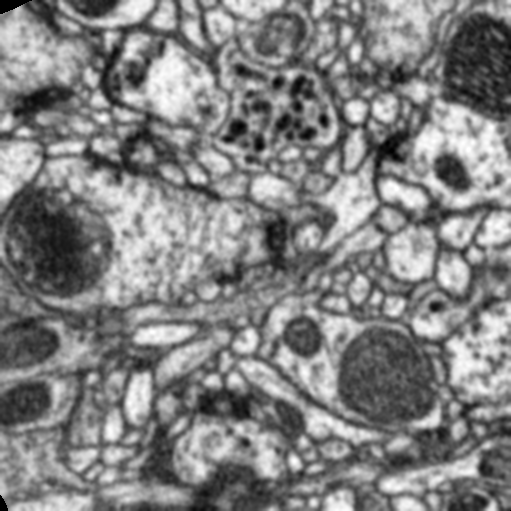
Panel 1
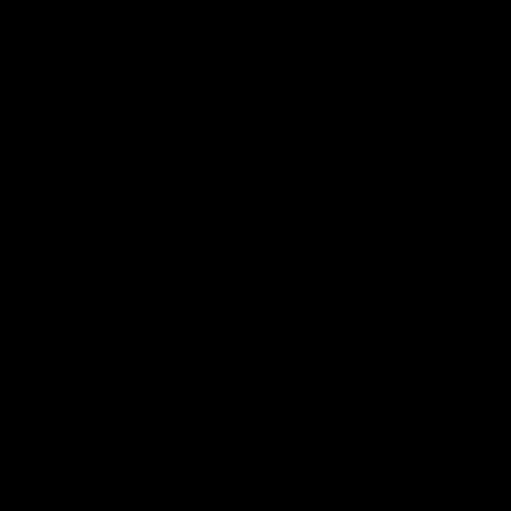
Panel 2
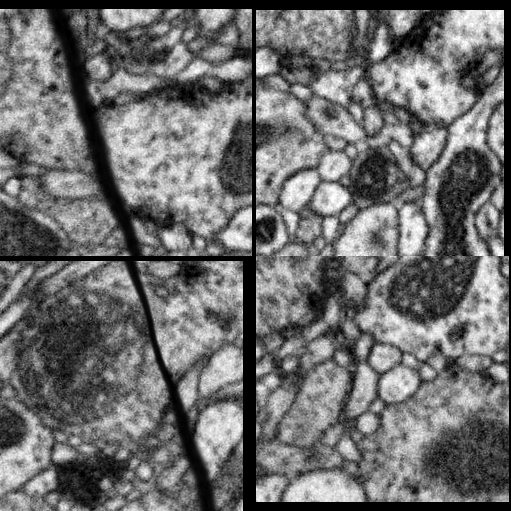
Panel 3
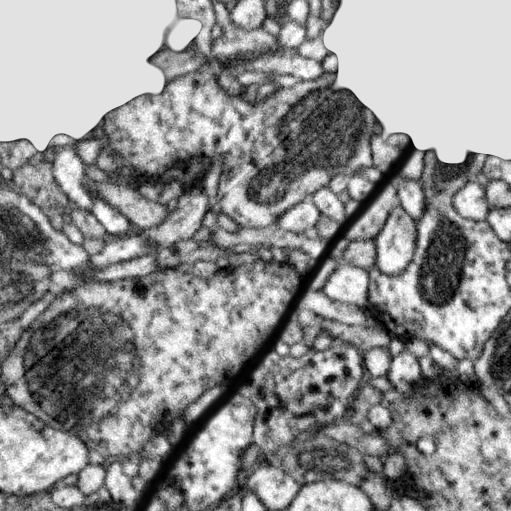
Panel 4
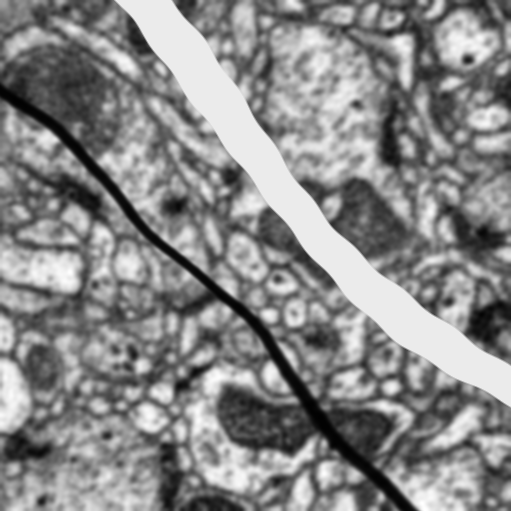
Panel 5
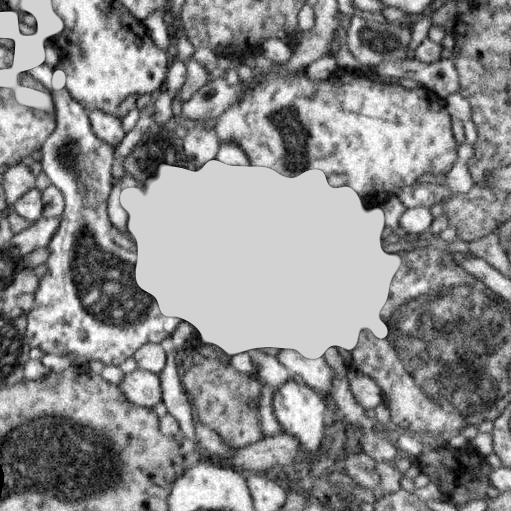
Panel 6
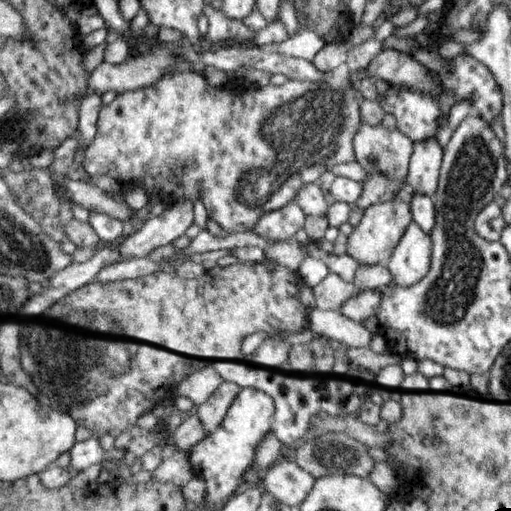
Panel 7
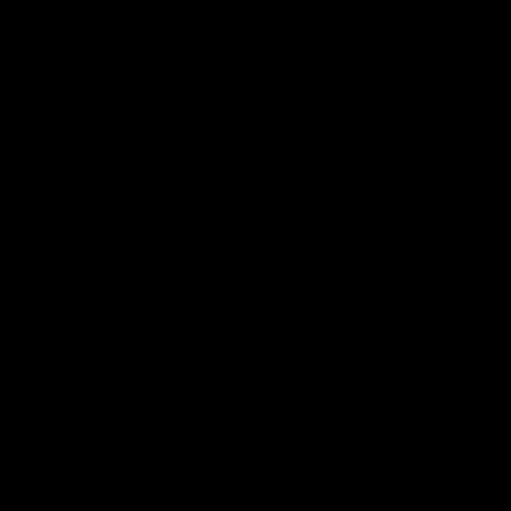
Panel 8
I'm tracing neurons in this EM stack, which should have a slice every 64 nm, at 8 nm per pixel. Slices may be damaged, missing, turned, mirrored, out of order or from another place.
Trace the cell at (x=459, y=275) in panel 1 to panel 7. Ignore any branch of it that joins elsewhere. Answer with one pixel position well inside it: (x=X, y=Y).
(x=425, y=166)

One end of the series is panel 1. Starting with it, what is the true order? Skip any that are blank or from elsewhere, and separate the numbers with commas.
1, 4, 7, 5, 3, 6

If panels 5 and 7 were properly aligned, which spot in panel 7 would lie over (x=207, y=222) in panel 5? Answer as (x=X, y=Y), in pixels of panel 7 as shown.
(x=232, y=253)

